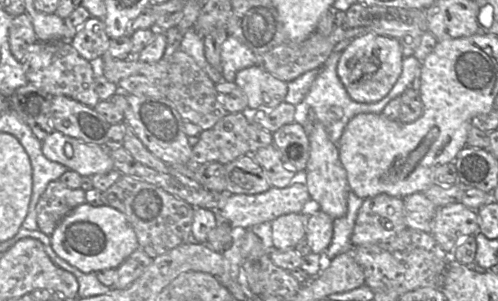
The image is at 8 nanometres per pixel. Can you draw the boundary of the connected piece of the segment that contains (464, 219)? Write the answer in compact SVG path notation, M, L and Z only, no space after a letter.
M462 203L438 207L432 222L431 235L443 250L451 253L460 241L479 232L477 211Z

